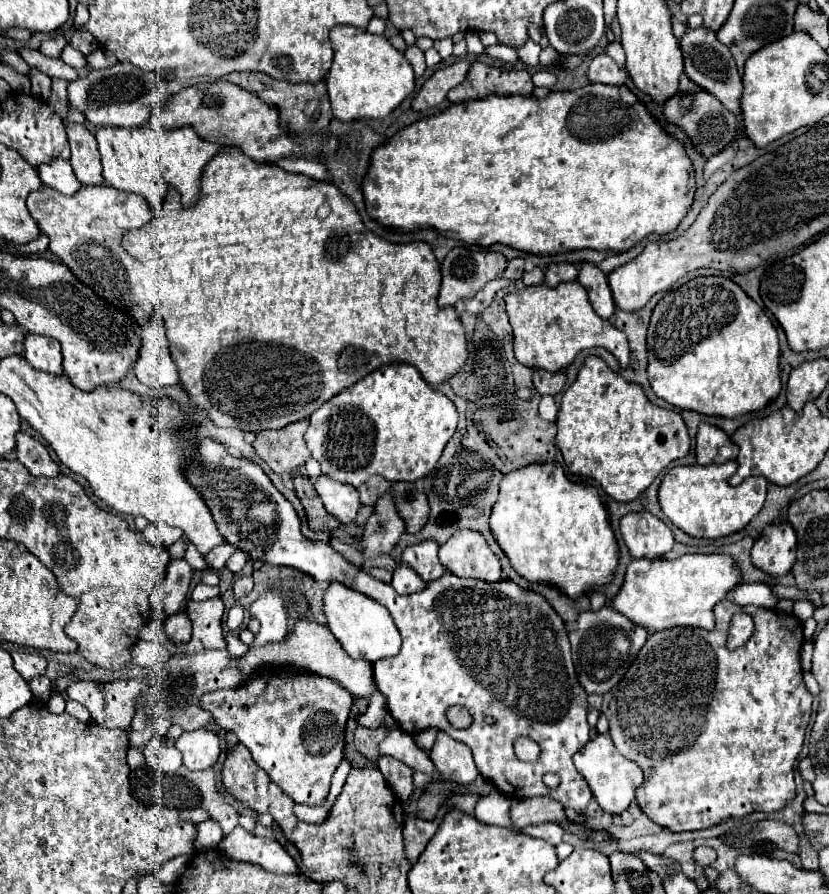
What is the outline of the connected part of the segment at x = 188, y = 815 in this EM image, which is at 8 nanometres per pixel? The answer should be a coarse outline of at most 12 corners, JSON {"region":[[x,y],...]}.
{"region":[[178,810],[192,824],[210,818],[206,810]]}

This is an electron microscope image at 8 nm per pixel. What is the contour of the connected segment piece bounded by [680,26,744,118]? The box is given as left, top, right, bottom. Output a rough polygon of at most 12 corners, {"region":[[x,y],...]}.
{"region":[[712,30],[680,40],[686,74],[740,118],[744,84]]}

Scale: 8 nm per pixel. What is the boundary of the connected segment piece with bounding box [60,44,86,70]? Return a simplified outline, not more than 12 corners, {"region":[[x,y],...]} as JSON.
{"region":[[70,44],[60,56],[76,70],[86,66],[86,56]]}

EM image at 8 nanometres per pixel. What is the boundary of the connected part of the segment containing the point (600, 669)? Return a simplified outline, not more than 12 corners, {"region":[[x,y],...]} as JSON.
{"region":[[608,606],[580,612],[572,660],[586,694],[610,692],[648,632]]}

